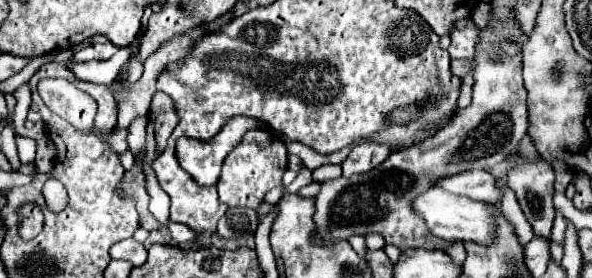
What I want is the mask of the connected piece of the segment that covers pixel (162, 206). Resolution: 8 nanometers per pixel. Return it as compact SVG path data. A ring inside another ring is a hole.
M143 166L143 168L145 168L145 174L149 176L149 186L147 186L149 188L149 194L151 194L149 210L165 226L169 222L169 206L171 206L171 200L167 198L167 194L163 192L163 188L159 186L153 168L151 166Z

